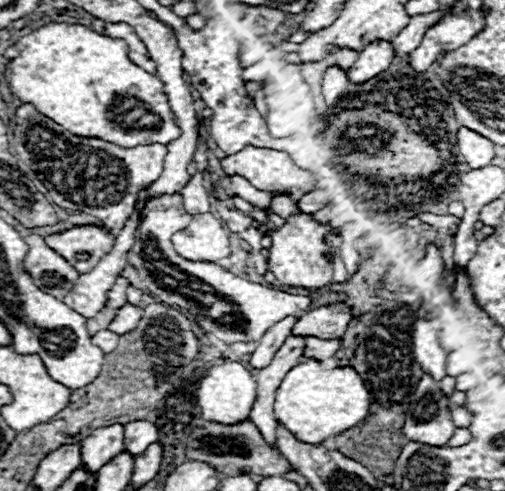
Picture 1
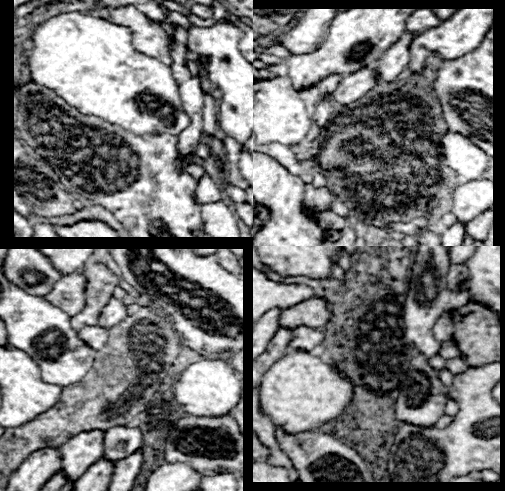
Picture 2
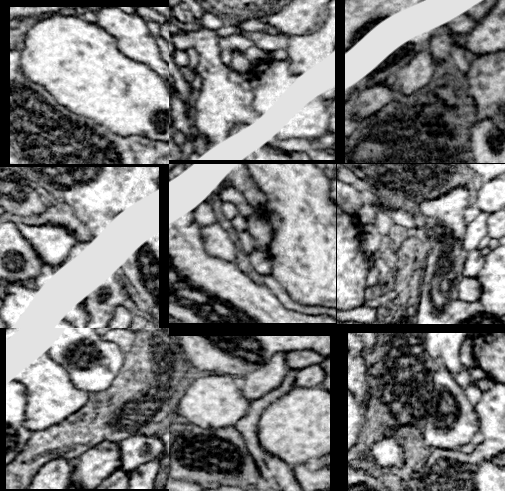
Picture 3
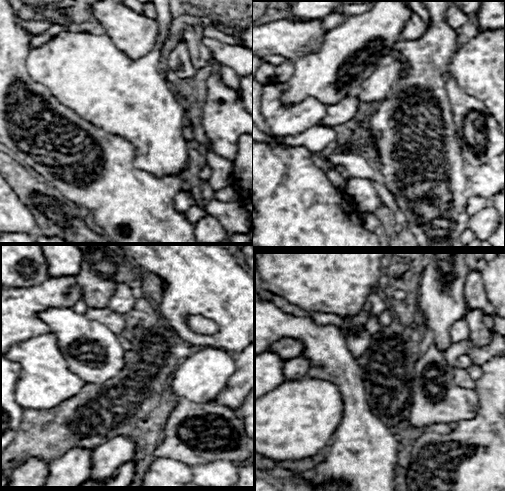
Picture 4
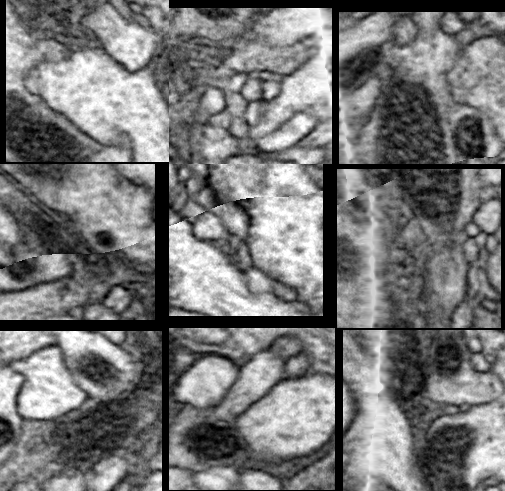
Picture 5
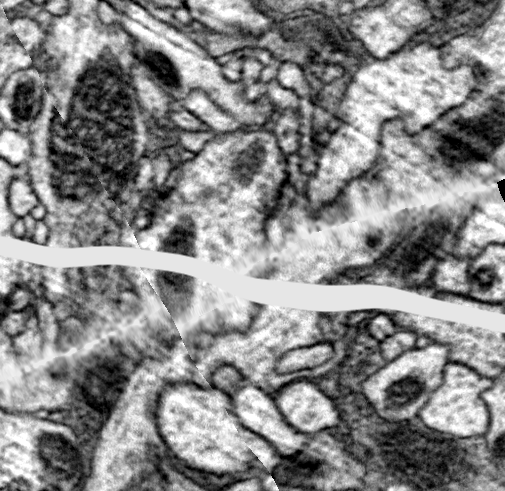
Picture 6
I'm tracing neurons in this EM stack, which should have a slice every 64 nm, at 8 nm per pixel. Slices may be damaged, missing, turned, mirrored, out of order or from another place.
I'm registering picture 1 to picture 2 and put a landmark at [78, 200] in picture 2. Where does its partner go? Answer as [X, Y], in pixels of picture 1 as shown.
[69, 214]

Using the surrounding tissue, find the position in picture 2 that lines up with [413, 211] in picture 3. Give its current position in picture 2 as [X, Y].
[392, 212]

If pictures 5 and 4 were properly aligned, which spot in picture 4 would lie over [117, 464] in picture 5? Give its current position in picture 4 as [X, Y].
[116, 452]

